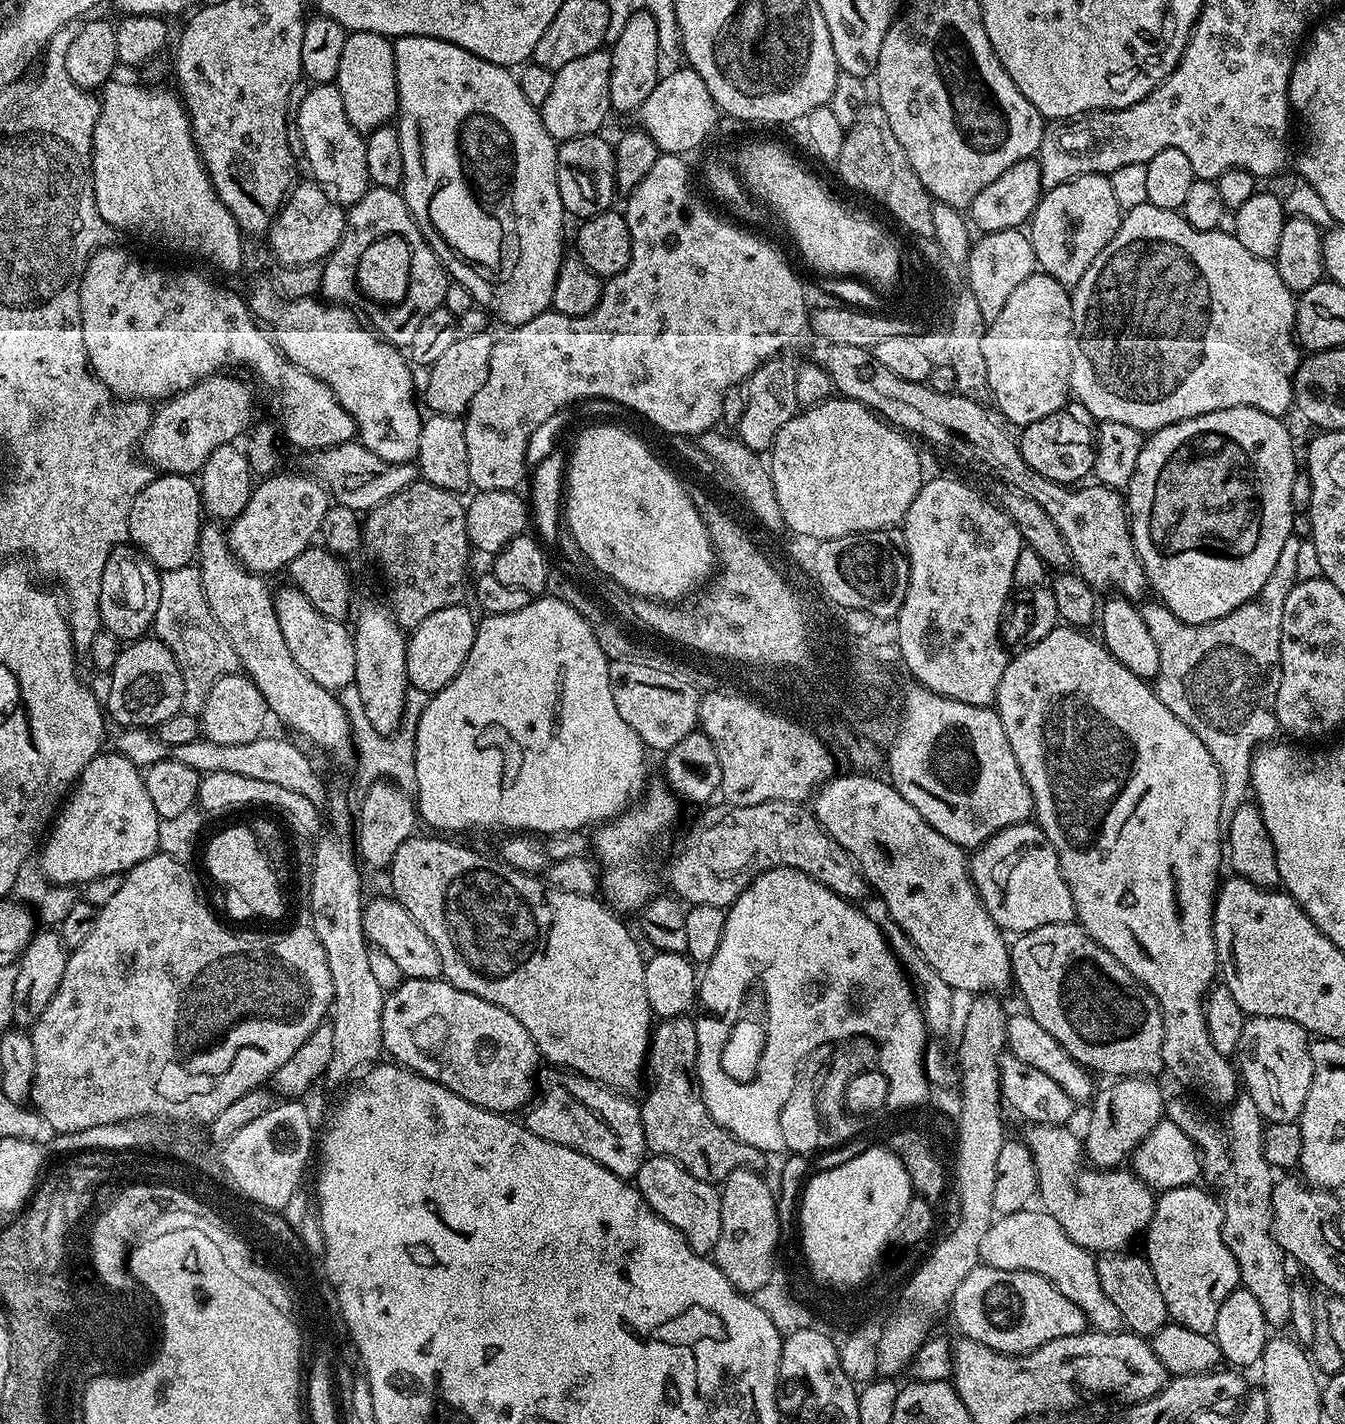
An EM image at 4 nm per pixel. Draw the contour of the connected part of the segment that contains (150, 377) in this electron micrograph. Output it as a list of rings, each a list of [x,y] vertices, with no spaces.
[[[101,246],[97,248],[88,260],[84,277],[80,283],[80,309],[82,310],[82,334],[84,335],[86,350],[88,351],[88,362],[92,366],[94,375],[112,391],[113,397],[121,400],[163,402],[177,396],[180,392],[185,392],[188,388],[192,388],[200,380],[207,380],[208,377],[223,373],[225,370],[236,370],[236,367],[241,364],[242,367],[249,368],[268,387],[268,392],[272,395],[272,404],[276,407],[276,416],[280,419],[280,424],[278,423],[279,431],[282,433],[283,439],[285,436],[294,447],[305,448],[308,454],[315,454],[323,450],[323,448],[338,446],[339,444],[345,444],[357,439],[354,418],[350,418],[350,414],[346,414],[342,402],[338,402],[338,398],[334,398],[334,390],[330,390],[330,386],[326,382],[322,382],[318,378],[311,376],[306,370],[294,366],[280,353],[280,349],[276,346],[276,341],[272,339],[271,335],[261,327],[256,317],[252,315],[252,311],[249,310],[243,295],[235,296],[230,289],[219,288],[214,281],[207,280],[200,272],[171,272],[168,268],[155,268],[154,265],[147,264],[146,261],[139,260],[136,256],[131,256],[124,248],[112,247]]]

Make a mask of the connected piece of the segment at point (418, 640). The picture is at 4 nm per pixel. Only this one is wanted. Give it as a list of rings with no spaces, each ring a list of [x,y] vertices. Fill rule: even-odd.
[[[459,603],[454,606],[446,606],[442,610],[434,610],[434,614],[430,614],[430,618],[425,618],[418,627],[411,629],[406,640],[408,646],[406,650],[406,674],[409,685],[415,691],[417,688],[420,692],[435,694],[456,677],[458,670],[462,670],[462,662],[466,662],[466,658],[470,654],[470,646],[474,646],[478,623],[477,617],[472,617],[471,610],[464,607],[463,603]]]

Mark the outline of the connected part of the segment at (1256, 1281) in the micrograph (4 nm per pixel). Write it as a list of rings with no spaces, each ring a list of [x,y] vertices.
[[[1246,1094],[1237,1095],[1227,1105],[1226,1112],[1231,1179],[1222,1192],[1222,1238],[1234,1254],[1234,1262],[1238,1262],[1241,1285],[1250,1290],[1250,1294],[1254,1294],[1258,1306],[1262,1306],[1262,1314],[1269,1326],[1280,1330],[1283,1329],[1280,1327],[1288,1324],[1290,1318],[1292,1284],[1288,1280],[1288,1268],[1284,1265],[1286,1254],[1278,1246],[1272,1233],[1274,1169],[1270,1162],[1266,1162],[1264,1153],[1266,1121],[1258,1106],[1254,1106],[1254,1098]]]

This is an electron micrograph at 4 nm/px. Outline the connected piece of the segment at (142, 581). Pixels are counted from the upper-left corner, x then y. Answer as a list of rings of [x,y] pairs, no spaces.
[[[125,542],[110,550],[102,570],[102,586],[98,590],[98,610],[103,631],[114,634],[121,642],[141,639],[153,627],[160,605],[160,574],[145,552]]]

